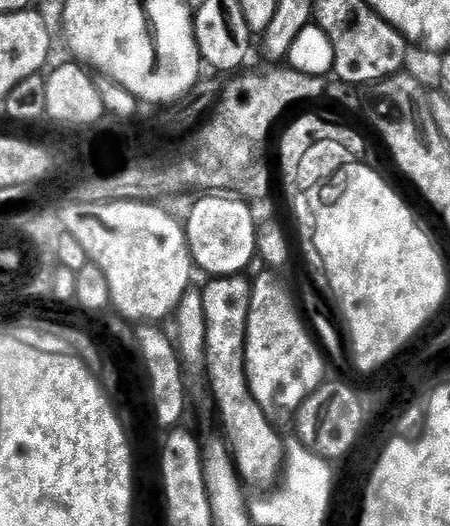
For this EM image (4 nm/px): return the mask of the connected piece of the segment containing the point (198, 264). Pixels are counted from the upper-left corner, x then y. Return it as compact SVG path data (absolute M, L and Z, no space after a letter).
M204 194L195 201L186 223L188 249L193 265L209 277L238 276L245 271L257 253L256 227L251 207L243 199L231 194Z

